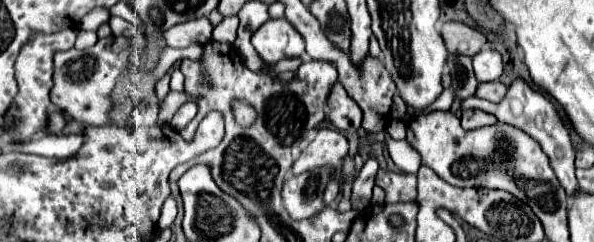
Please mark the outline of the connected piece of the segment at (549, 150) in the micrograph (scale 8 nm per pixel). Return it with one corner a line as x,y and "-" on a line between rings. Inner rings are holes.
516,78
512,82
512,86
508,88
508,94
502,102
498,104
492,104
492,102
484,102
480,98
468,98
468,102
462,102
462,108
480,108
480,110
486,110
490,114
494,114
498,118
498,122
504,122
504,124
510,124
510,126
516,126
518,130
524,130
528,136
532,136
544,150
544,154
550,158
550,166
552,170
556,172
562,188
568,192
568,194
574,194
578,190
578,182
576,182
576,176
574,174
568,174
568,168
574,168
574,146
572,146
572,138
570,138
570,132
556,108
556,104
546,98
542,92
534,90
532,86
528,86
524,82
524,78

